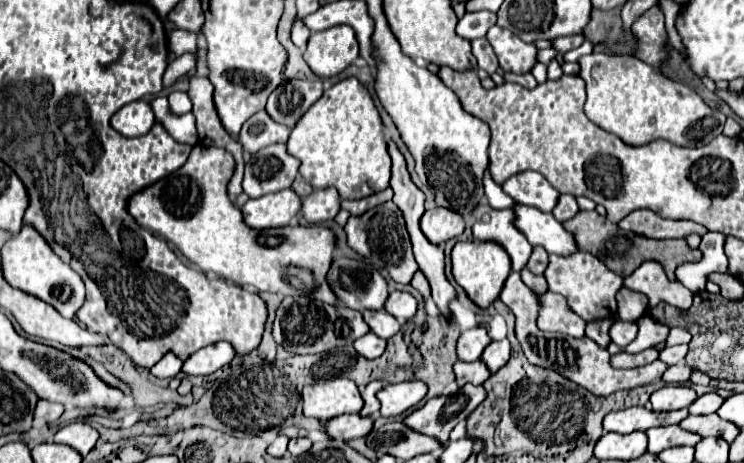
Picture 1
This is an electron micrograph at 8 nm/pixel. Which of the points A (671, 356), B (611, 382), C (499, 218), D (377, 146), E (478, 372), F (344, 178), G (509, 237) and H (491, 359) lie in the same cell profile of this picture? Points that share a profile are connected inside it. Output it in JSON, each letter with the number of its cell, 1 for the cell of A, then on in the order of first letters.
{"A":1,"B":2,"C":3,"D":4,"E":5,"F":4,"G":3,"H":6}

